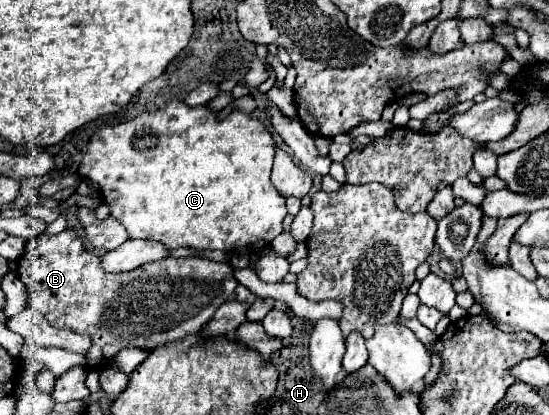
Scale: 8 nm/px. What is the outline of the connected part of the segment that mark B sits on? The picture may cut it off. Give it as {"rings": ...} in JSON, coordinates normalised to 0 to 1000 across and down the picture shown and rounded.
{"rings":[[[117,552],[106,566],[77,561],[47,586],[47,610],[33,624],[33,667],[51,706],[51,740],[77,749],[84,773],[98,788],[131,788],[146,807],[160,807],[168,817],[168,836],[157,851],[160,889],[189,889],[204,875],[204,865],[230,836],[251,836],[262,846],[277,846],[288,831],[335,817],[346,802],[361,802],[368,783],[375,783],[393,745],[419,720],[434,677],[423,663],[423,643],[415,634],[393,634],[364,619],[302,619],[281,634],[266,634],[251,643],[251,653],[233,658],[193,658],[182,634],[186,619],[157,605],[153,581],[138,566],[135,552]]]}

